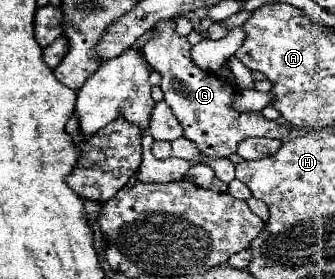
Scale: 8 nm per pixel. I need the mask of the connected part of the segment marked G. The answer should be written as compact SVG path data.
M169 18L153 26L153 38L143 46L143 54L151 68L163 76L161 90L165 94L165 102L171 106L175 118L183 126L183 136L197 146L201 156L227 158L237 152L239 142L251 136L267 136L277 140L289 136L289 126L267 120L261 112L235 110L233 98L237 90L223 84L217 74L207 74L205 70L197 68L189 56L189 48L189 40L175 32L175 18Z

